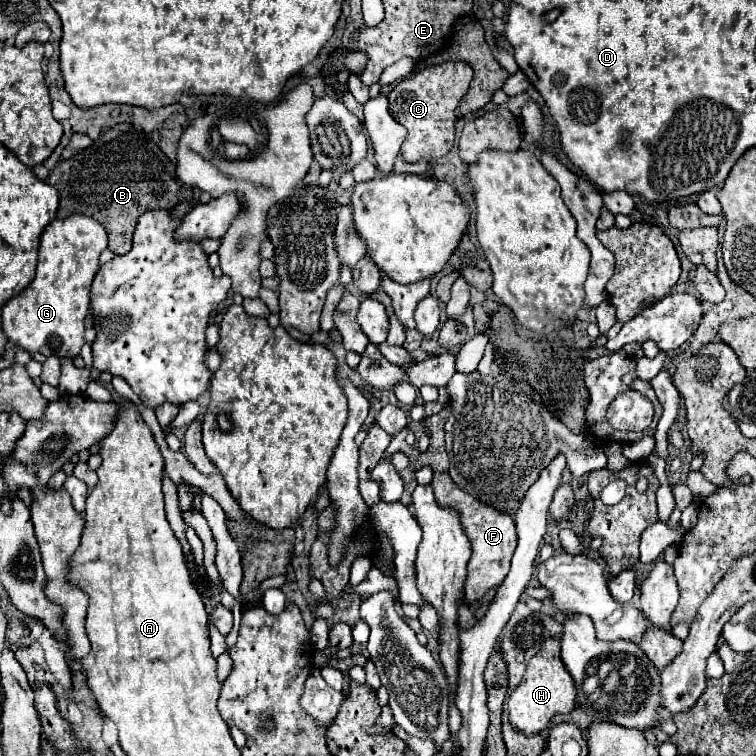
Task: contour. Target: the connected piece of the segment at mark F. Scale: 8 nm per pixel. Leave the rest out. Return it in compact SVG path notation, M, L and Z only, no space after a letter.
M435 472L431 484L435 488L435 498L439 504L461 512L461 524L473 546L473 554L471 554L471 560L467 566L467 602L479 600L487 590L499 586L509 572L511 556L517 546L515 522L509 514L503 514L485 504L479 504L473 496L469 496L461 488L457 488L457 484L445 472Z

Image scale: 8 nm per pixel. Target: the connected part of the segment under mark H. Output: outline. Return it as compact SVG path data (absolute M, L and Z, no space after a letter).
M551 638L543 642L541 650L529 660L523 680L509 696L507 702L509 722L515 730L523 734L537 734L549 724L549 720L555 714L567 714L575 708L575 684L561 660L559 644L561 644L559 638Z

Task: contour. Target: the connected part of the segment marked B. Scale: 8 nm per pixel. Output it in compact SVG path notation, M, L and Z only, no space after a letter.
M131 124L109 128L75 158L59 162L45 182L59 190L57 218L67 218L75 212L95 218L107 230L113 254L125 254L131 248L133 230L143 212L171 210L193 196L193 188L177 178L175 164L161 150L157 154L149 146L145 132L135 130Z

